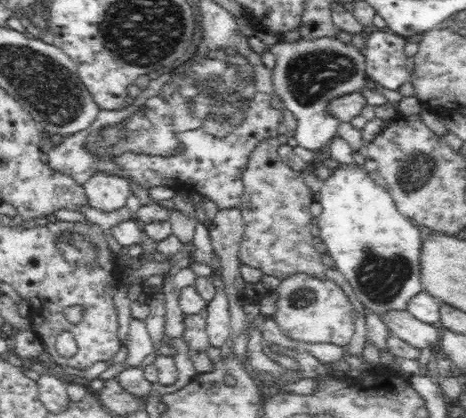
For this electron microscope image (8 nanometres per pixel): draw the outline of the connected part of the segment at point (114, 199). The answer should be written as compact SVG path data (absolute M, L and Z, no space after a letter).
M96 174L83 187L90 208L104 212L124 208L131 193L129 181L112 174Z

